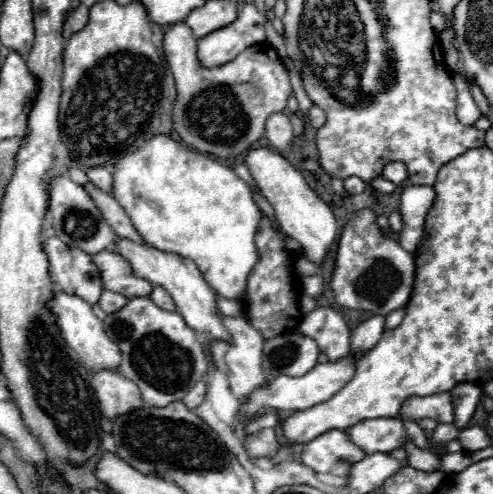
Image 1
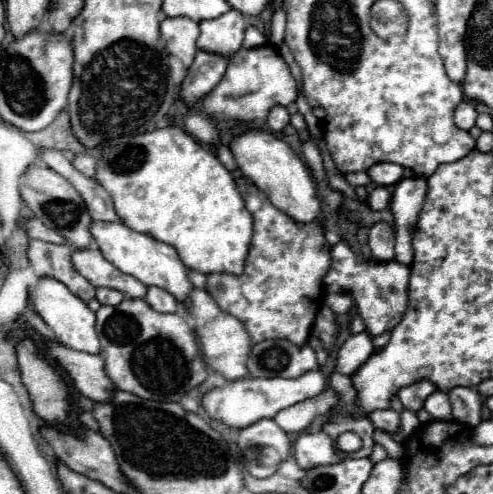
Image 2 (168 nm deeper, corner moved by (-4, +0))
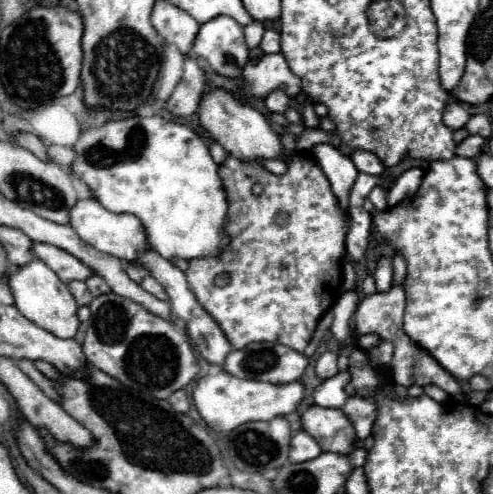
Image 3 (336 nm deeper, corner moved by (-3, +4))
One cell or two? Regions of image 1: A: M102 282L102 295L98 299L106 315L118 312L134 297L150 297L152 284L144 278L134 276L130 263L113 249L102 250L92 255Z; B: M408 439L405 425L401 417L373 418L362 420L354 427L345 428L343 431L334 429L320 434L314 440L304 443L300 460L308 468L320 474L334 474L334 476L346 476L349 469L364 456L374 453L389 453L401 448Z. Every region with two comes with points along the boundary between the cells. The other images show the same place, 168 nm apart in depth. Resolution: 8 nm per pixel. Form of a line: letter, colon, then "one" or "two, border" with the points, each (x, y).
A: two, border (103, 289), (122, 293), (128, 298)
B: two, border (343, 431), (354, 444), (366, 454)

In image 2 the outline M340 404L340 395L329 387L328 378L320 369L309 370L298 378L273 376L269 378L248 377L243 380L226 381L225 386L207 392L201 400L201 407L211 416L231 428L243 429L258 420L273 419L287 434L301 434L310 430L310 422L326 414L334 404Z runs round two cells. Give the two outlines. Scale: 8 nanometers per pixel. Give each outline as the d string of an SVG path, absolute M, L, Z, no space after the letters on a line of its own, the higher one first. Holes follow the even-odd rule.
M320 369L309 370L298 378L273 376L269 378L248 377L243 380L226 381L225 386L207 392L201 400L201 407L211 416L231 428L243 429L258 420L273 419L277 412L307 399L317 399L329 387L328 378Z
M328 387L317 399L307 399L277 412L273 416L273 420L287 434L293 435L292 432L296 432L294 435L298 435L310 430L308 428L310 422L316 416L326 414L336 402L337 405L340 404L340 395L331 387Z

